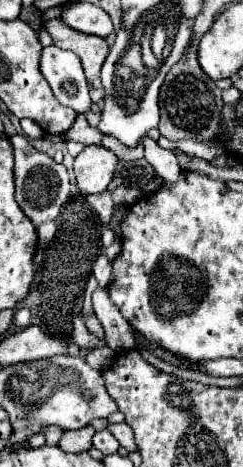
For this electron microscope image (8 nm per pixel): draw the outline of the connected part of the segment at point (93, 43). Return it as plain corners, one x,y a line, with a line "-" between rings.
51,19
45,23
47,33
51,35
53,43
59,49
69,49
73,53
79,55
83,69
85,69
85,77
89,83
89,95
91,101
99,103
103,99
103,85
101,85
101,65
109,53
109,45
103,37
95,37
95,35
83,35
79,31
67,29
59,19

